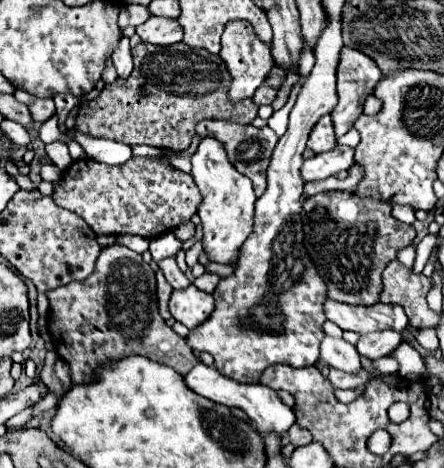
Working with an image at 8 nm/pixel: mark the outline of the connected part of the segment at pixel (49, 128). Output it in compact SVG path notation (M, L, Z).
M55 114L53 118L49 118L47 122L43 122L39 136L41 136L41 140L43 140L45 144L55 142L55 140L63 140L63 142L67 142L67 134L61 134L61 132L59 132L57 114Z

